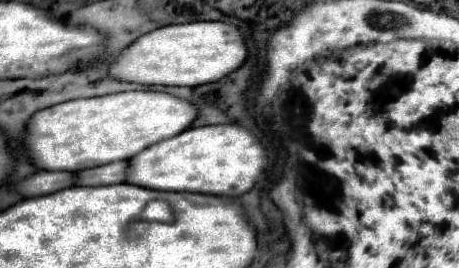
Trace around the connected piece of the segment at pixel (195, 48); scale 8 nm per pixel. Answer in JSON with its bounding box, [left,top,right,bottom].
[109,21,249,85]

